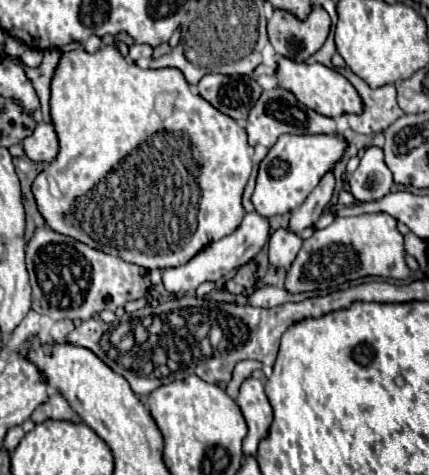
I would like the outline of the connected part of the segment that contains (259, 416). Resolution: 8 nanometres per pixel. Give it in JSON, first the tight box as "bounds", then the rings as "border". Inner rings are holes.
{"bounds":[237,378,273,456],"border":[[[245,378],[239,388],[237,404],[245,416],[245,422],[247,422],[247,436],[243,440],[243,454],[253,456],[257,452],[259,440],[267,436],[269,424],[273,420],[269,398],[263,392],[263,382],[257,378]]]}

